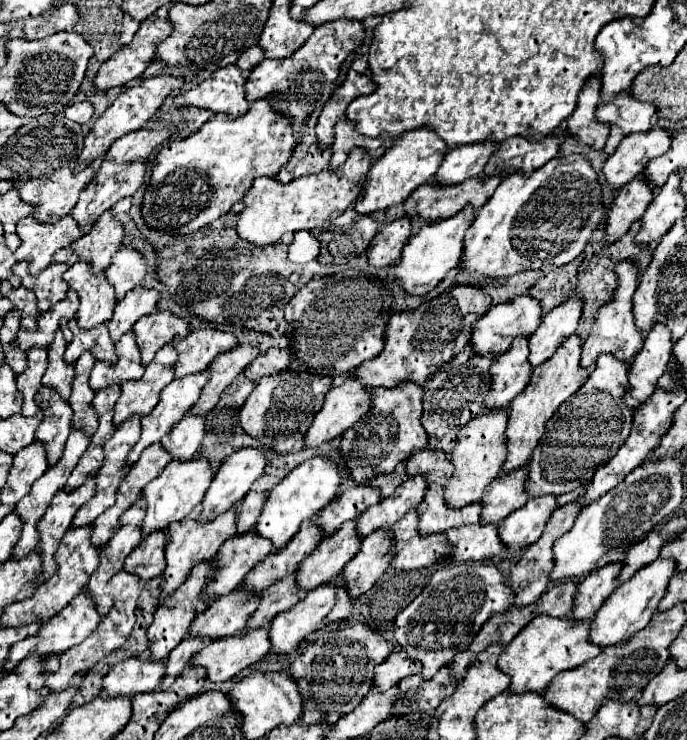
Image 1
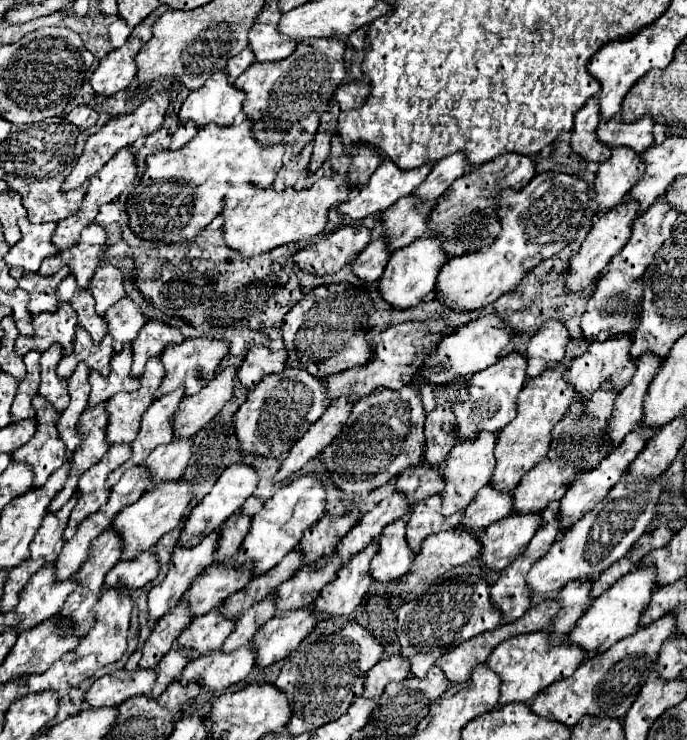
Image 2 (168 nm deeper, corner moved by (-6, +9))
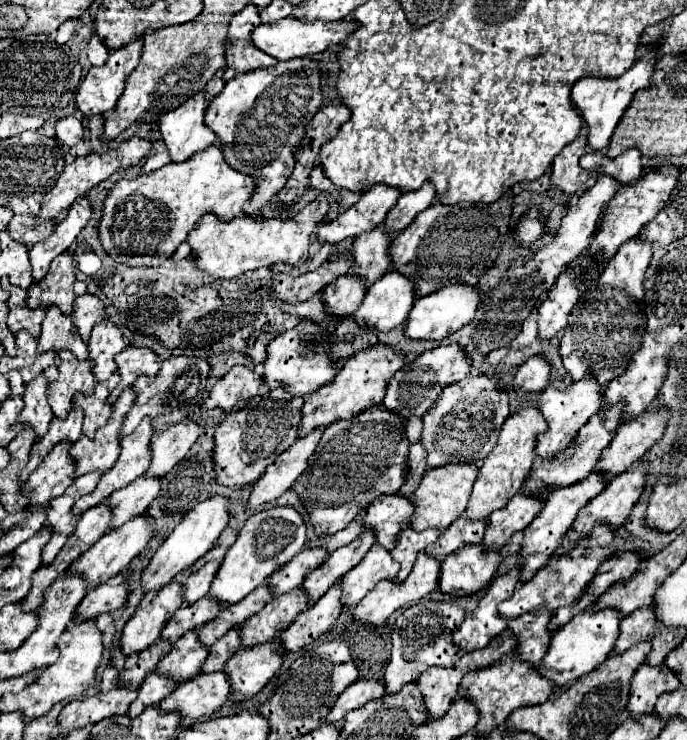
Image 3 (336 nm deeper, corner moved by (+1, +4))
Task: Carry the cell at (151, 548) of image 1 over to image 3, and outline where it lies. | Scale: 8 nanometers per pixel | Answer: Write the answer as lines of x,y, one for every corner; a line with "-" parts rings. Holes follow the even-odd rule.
126,583
122,585
100,585
96,589
90,589
84,597
84,601
80,601
80,605
76,607
76,617
74,621
92,621
98,619
98,615
102,613
112,613
116,609
120,609
126,603

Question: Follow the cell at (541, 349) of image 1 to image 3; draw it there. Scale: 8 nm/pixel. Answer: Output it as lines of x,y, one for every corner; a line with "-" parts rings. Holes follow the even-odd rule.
530,357
516,369
512,389
518,393
518,397
524,397
526,393
542,391
548,385
548,381
550,381
550,365
542,357

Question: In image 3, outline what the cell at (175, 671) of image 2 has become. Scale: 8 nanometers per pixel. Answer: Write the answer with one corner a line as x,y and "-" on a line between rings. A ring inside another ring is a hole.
150,673
144,683
138,689
138,697
136,701
130,705
128,709
128,717
138,717
146,707
156,707
166,695
172,693
172,689
176,689
176,683
168,677
162,677
158,673

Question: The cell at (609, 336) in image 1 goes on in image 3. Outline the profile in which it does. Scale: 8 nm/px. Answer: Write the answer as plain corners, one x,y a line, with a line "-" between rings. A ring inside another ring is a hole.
586,375
578,383
572,383
572,381
554,381
554,383
550,383
538,399
538,411
546,419
548,431
540,433
540,437
536,437
538,439
536,441
536,457
550,459
556,453
560,453
562,449
566,449
568,443
576,437
578,429
582,425
586,425
588,419
594,413
598,413
600,409
602,409
602,391
600,391
600,385
596,383
596,379
592,375

